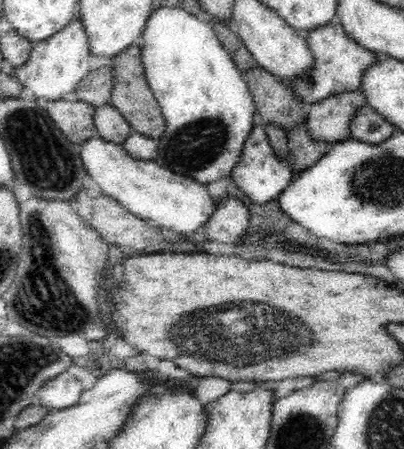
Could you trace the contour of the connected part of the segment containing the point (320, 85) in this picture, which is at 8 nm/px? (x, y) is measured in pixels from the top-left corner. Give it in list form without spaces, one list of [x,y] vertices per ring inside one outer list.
[[[333,21],[328,25],[317,26],[308,31],[308,45],[313,55],[313,63],[306,69],[304,74],[290,79],[289,89],[294,91],[298,99],[305,99],[314,104],[322,101],[324,97],[330,97],[334,93],[344,93],[345,90],[361,89],[361,79],[365,69],[376,61],[378,55],[357,44],[352,38],[346,36],[340,22]]]

